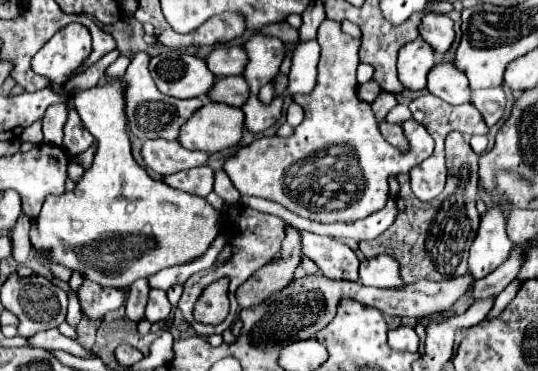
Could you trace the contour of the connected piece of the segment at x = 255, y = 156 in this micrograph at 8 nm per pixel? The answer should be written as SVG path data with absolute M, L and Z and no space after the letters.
M325 19L319 25L317 41L321 45L317 87L309 95L293 95L293 101L303 107L305 119L295 127L293 135L287 139L280 139L278 135L263 136L261 139L255 139L251 145L241 147L233 157L225 161L225 173L229 175L229 179L241 195L255 195L277 201L293 213L319 223L355 223L357 219L363 219L385 207L389 197L387 179L399 173L407 173L411 167L427 159L433 153L433 137L421 123L417 123L415 119L407 119L401 127L411 145L409 153L401 155L395 147L391 147L379 131L379 121L371 109L371 103L365 103L357 97L355 71L359 65L361 39L353 39L347 33L343 33L341 23Z

